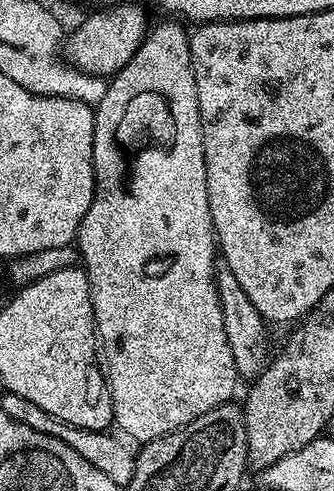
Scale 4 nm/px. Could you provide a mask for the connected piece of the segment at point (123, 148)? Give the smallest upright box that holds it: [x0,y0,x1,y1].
[75,18,239,442]

